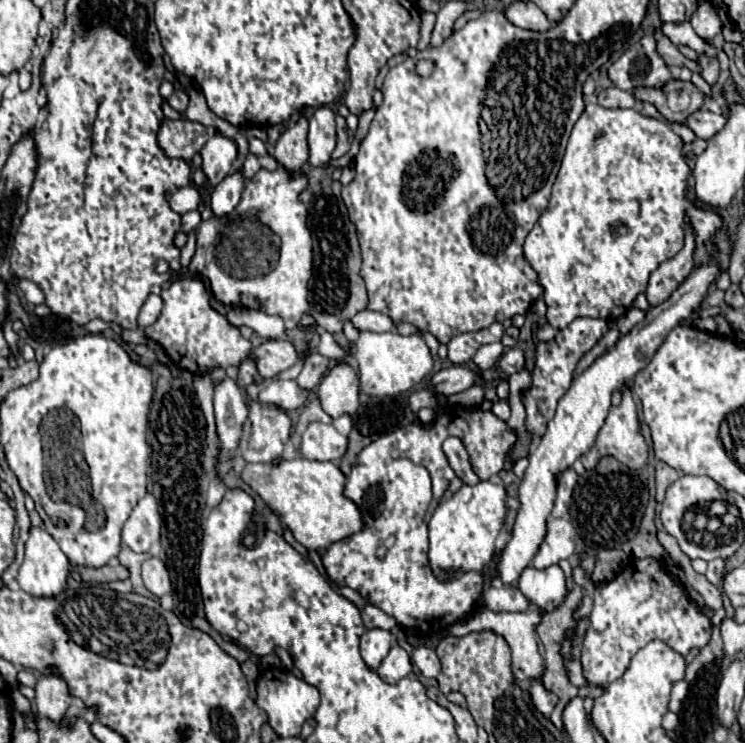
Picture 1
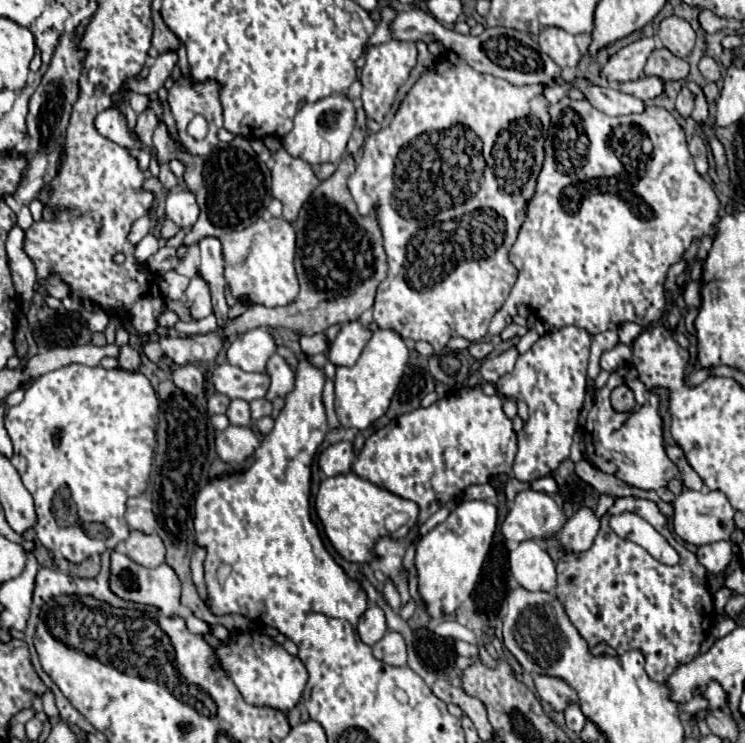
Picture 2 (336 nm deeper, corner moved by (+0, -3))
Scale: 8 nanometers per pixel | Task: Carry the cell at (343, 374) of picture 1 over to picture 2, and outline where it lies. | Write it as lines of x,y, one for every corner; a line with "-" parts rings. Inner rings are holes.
359,320
343,324
335,342
331,342
329,346
329,362
333,362
335,366
351,368
357,362
369,336
371,336
371,330
361,328

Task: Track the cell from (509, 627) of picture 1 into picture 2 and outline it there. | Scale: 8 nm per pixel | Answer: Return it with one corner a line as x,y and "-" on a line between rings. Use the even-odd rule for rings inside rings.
537,674
537,676
533,676
533,680
535,680
535,688
539,692
539,698
549,702
557,712
563,712
567,708
569,700
577,700
577,692
561,678

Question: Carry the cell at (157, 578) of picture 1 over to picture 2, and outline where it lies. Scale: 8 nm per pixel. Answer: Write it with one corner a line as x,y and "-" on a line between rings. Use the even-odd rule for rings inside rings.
131,532
129,540
121,546
121,552
145,568
157,568
165,562
165,546
157,534

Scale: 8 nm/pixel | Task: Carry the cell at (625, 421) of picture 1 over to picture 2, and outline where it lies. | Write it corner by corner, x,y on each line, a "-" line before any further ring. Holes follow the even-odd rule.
633,366
617,368
611,372
609,382
595,392
595,404
587,416
587,442
585,452
587,460
605,474
613,474
629,486
641,490
659,490
667,486
671,478
675,478
677,466
669,460
663,446
663,424
659,418
659,398
649,392
637,378
637,370
-
617,386
629,386
635,394
635,408
631,412
615,412
611,408
611,390

